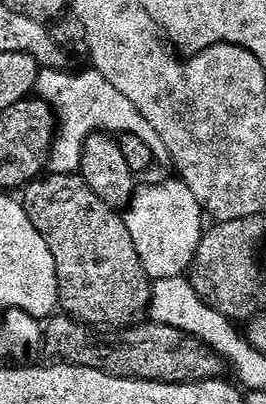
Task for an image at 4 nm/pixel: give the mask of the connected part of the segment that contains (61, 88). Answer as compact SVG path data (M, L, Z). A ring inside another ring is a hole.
M41 69L36 78L35 92L40 100L51 105L57 118L56 140L52 143L52 156L48 159L48 169L54 173L76 173L82 159L82 147L91 133L133 133L150 147L153 162L164 169L173 168L172 156L162 135L142 116L142 111L122 95L101 73L72 73L62 69Z

